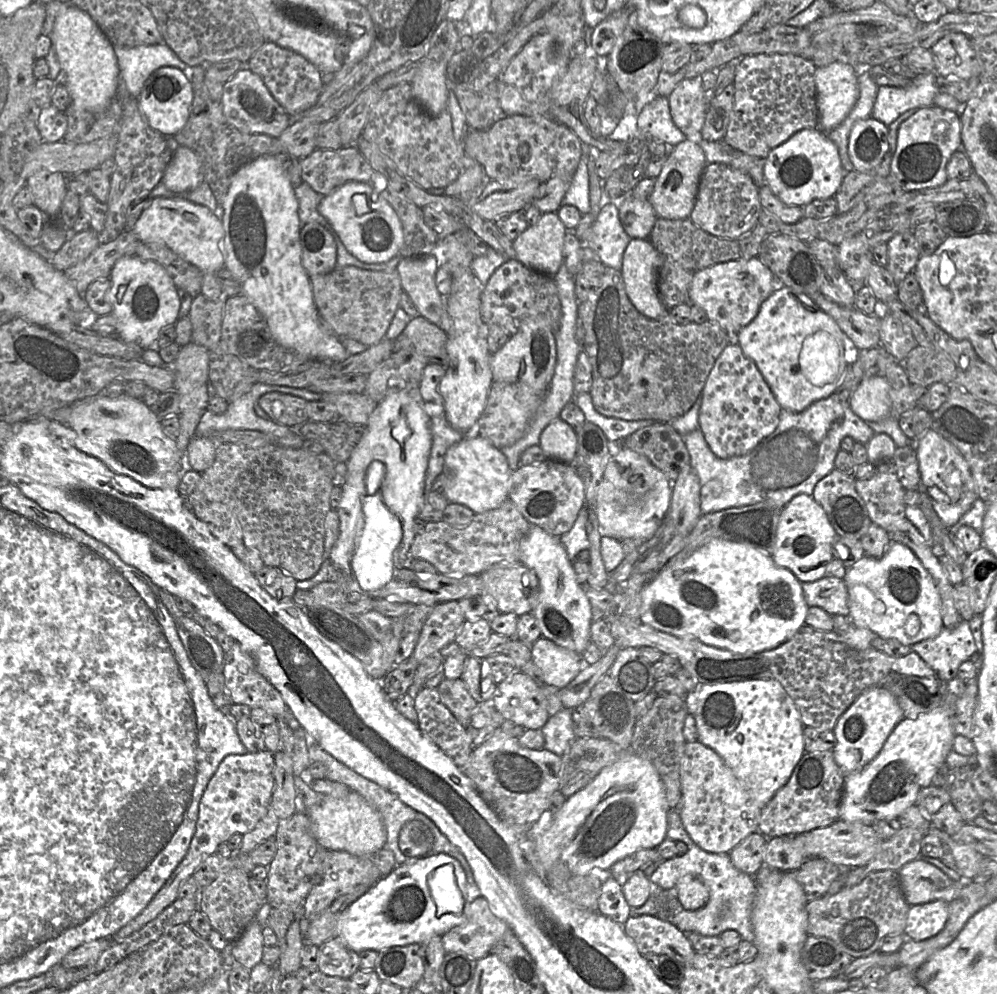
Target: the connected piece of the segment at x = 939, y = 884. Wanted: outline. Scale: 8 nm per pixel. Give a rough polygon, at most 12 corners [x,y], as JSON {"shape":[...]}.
{"shape":[[922,858],[898,876],[910,906],[950,903],[964,880],[951,880]]}

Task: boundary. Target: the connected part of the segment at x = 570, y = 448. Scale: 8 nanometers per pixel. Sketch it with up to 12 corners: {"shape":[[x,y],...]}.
{"shape":[[556,418],[539,446],[549,459],[569,463],[577,454],[573,428]]}

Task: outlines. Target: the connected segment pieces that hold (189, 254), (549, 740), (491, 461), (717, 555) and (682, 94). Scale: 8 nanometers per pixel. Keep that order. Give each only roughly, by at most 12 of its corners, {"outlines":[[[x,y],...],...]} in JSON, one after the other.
{"outlines":[[[155,197],[133,228],[201,271],[201,293],[224,297],[221,217],[183,198]],[[562,709],[541,728],[543,748],[561,757],[576,738],[572,711]],[[477,435],[444,465],[449,503],[479,514],[508,498],[513,471]],[[713,539],[642,591],[641,622],[745,654],[805,624],[801,582]],[[701,76],[682,80],[668,98],[675,125],[700,144],[708,109]]]}

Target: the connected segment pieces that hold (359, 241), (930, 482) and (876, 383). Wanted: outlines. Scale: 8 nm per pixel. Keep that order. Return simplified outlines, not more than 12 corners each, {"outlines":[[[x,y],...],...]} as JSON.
{"outlines":[[[346,182],[317,208],[361,262],[399,254],[401,222],[371,184]],[[933,429],[917,440],[921,485],[951,528],[978,498],[957,448]],[[863,379],[849,407],[867,423],[892,414],[890,384]]]}

